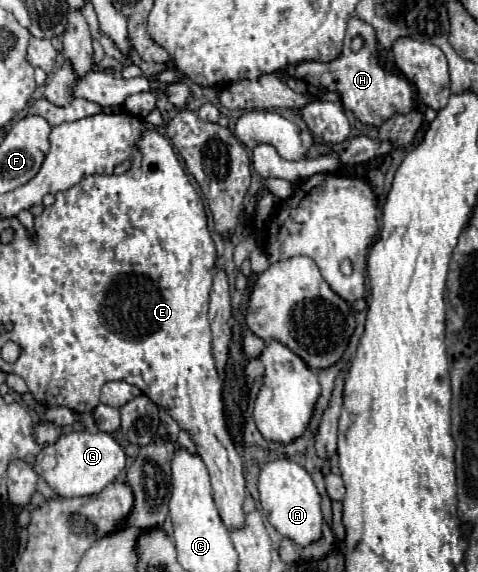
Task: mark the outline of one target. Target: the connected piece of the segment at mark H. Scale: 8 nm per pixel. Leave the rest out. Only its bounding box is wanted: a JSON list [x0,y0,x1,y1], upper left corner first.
[295,16,415,126]

